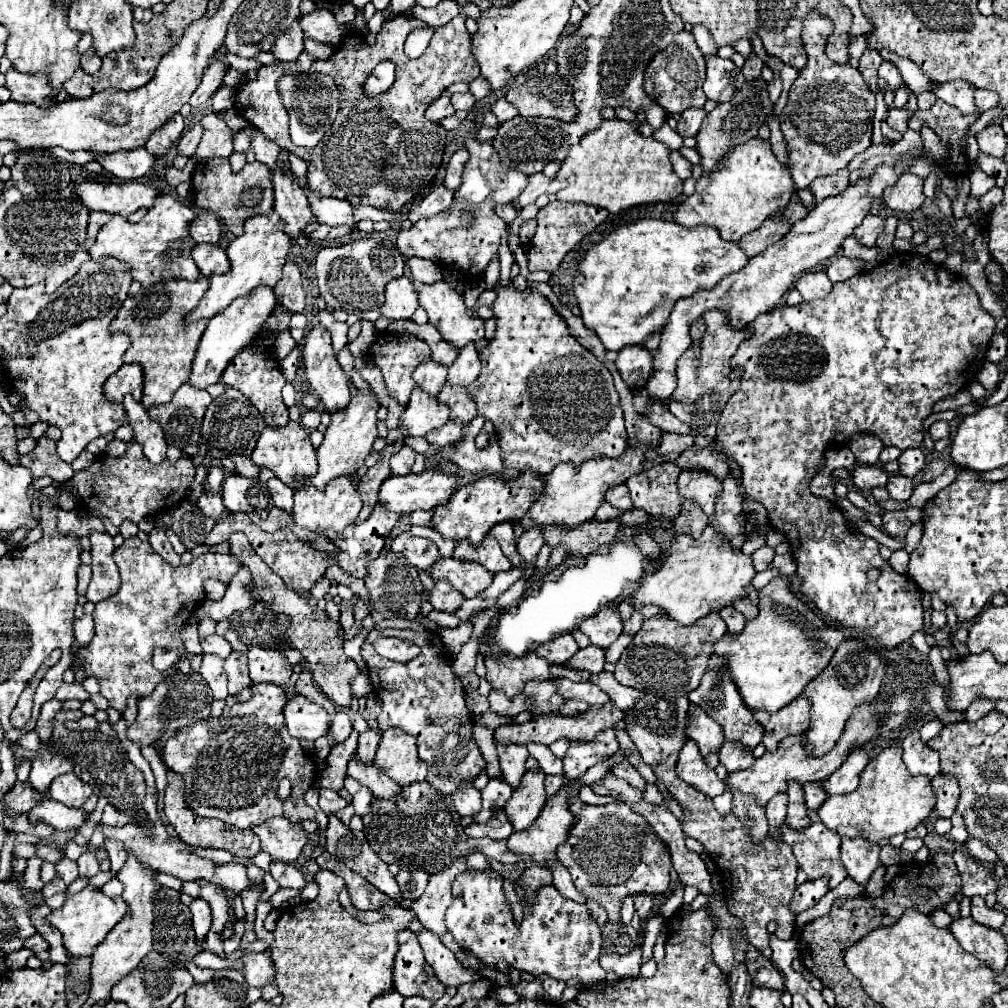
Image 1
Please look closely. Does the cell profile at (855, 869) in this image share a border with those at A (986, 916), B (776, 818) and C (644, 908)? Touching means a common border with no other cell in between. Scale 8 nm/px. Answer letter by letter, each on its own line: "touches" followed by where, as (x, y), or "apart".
A: apart
B: apart
C: apart

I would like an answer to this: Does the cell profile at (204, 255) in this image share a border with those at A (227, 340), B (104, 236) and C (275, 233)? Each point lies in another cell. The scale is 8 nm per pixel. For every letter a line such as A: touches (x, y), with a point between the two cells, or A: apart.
A: apart
B: touches (194, 260)
C: touches (228, 262)

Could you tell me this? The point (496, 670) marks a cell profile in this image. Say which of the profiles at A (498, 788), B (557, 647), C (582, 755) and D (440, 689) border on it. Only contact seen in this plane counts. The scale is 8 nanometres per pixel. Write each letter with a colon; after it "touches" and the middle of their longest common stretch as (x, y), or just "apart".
A: apart
B: touches (541, 656)
C: apart
D: apart

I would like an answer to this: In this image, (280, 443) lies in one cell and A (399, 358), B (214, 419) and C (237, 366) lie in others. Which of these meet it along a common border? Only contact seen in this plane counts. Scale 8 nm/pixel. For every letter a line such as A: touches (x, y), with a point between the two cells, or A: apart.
A: apart
B: touches (254, 447)
C: touches (277, 427)

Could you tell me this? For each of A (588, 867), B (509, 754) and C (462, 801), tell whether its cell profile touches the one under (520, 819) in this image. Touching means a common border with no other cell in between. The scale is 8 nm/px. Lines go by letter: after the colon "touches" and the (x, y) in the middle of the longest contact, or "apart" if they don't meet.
A: apart
B: touches (521, 778)
C: apart

